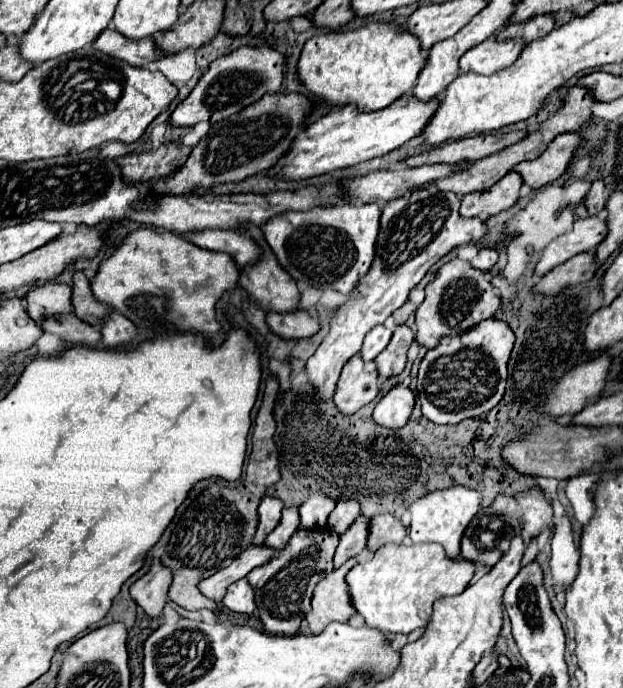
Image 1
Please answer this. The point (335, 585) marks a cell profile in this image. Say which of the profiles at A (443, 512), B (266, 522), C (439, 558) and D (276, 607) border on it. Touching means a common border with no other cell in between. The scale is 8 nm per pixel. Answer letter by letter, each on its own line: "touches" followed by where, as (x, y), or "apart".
A: apart
B: apart
C: touches (348, 586)
D: touches (312, 594)

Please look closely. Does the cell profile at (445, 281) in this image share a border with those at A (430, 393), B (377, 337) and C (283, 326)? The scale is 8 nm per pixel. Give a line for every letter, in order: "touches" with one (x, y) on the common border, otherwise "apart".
A: touches (463, 333)
B: apart
C: apart

